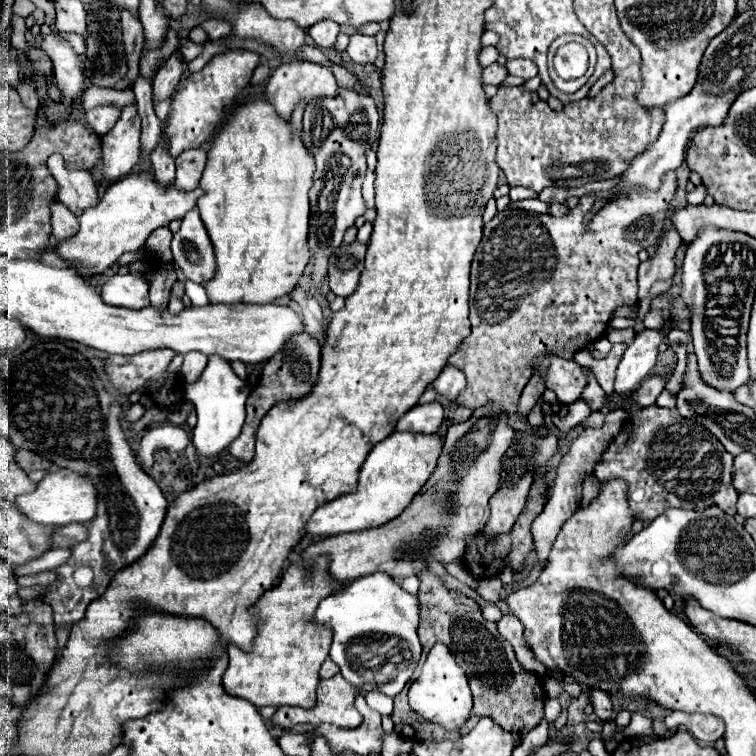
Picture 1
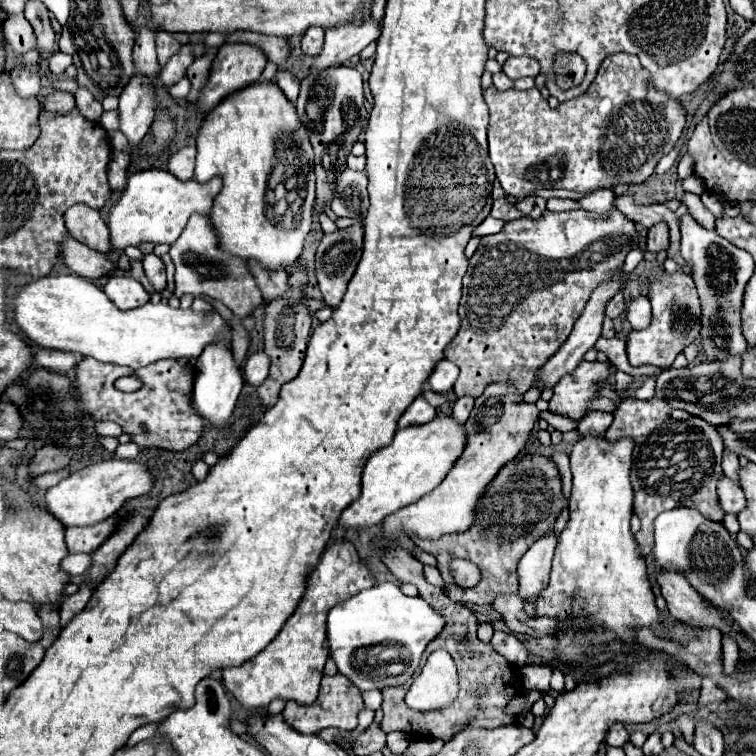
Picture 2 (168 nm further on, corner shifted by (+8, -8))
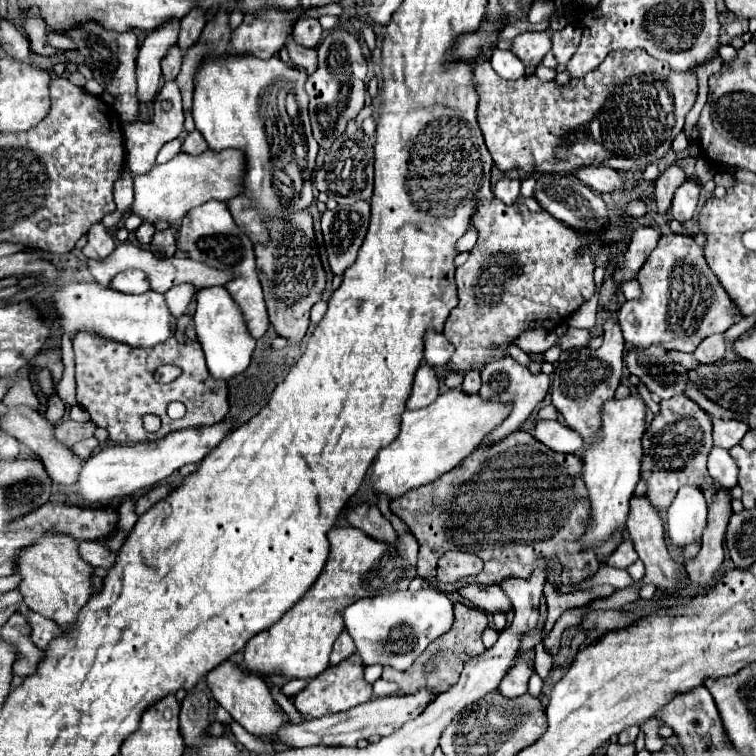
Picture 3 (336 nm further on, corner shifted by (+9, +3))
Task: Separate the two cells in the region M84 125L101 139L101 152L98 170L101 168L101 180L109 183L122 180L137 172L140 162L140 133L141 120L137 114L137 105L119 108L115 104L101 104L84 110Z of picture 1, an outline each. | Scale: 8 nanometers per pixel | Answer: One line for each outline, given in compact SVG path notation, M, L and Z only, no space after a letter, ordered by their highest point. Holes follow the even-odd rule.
M101 104L88 110L84 110L84 125L87 125L92 132L103 137L104 134L111 131L119 116L122 108L115 104Z
M137 105L123 108L113 129L100 137L102 155L98 170L101 168L101 180L114 183L137 172L140 133L141 120L137 114Z

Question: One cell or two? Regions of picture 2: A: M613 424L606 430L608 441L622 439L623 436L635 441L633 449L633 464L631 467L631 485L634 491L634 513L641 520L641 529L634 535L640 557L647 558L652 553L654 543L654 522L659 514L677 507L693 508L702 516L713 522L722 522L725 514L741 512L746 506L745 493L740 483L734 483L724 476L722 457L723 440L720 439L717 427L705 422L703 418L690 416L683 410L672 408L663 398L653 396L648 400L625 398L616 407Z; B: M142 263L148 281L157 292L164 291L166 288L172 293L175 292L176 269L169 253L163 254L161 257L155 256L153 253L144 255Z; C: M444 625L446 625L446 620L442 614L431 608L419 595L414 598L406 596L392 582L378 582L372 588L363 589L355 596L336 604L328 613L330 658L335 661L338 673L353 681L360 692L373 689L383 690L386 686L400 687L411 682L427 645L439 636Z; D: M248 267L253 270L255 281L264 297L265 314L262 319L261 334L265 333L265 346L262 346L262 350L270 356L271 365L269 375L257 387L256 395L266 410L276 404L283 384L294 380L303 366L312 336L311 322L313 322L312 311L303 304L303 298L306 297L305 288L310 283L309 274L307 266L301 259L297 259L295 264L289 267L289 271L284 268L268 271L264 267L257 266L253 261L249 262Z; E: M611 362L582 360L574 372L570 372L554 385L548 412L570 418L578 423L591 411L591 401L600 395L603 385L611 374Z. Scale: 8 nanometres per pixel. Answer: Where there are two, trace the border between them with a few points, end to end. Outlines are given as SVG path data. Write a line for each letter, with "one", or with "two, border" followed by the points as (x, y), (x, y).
A: two, border (723, 476), (716, 484), (716, 494), (720, 507), (726, 512)
B: two, border (160, 257), (165, 267), (166, 287)
C: one
D: two, border (288, 271), (287, 288), (274, 299), (264, 303)
E: one

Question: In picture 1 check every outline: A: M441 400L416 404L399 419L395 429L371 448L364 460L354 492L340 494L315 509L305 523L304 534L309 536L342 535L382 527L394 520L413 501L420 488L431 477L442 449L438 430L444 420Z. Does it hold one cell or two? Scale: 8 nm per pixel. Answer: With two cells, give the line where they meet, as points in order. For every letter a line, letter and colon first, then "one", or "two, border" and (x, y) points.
A: two, border (394, 431), (416, 433), (437, 433)

